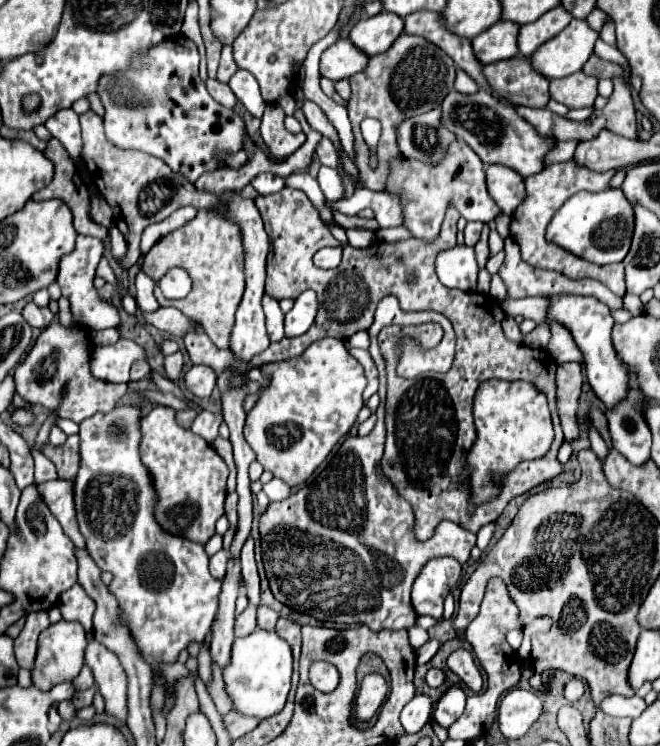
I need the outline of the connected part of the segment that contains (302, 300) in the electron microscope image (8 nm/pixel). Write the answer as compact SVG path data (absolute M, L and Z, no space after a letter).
M304 291L296 301L292 311L286 313L286 337L298 337L310 329L318 311L316 293Z

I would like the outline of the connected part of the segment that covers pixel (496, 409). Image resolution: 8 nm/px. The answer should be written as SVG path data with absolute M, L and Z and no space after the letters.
M488 379L476 391L474 421L478 439L474 449L467 453L466 462L470 473L471 501L476 507L498 493L498 485L492 477L494 473L504 475L524 459L540 459L548 453L554 441L554 425L546 395L542 391L538 391L532 383L500 379Z

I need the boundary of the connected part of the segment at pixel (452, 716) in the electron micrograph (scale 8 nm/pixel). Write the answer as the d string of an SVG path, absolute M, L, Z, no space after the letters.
M450 687L442 699L438 701L436 709L434 709L434 721L448 729L464 711L464 705L466 705L466 695L460 687Z

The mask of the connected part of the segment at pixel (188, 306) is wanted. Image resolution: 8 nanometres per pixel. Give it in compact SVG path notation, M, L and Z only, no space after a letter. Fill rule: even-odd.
M198 213L192 223L162 237L144 255L142 269L152 281L156 281L154 295L162 307L176 307L184 315L196 319L218 349L228 349L230 333L234 327L234 313L244 293L242 251L244 249L240 245L240 233L236 233L236 225L228 225L228 221L224 221L224 217L216 217L216 213ZM172 267L182 267L192 279L190 295L178 301L166 299L158 287L158 281Z

